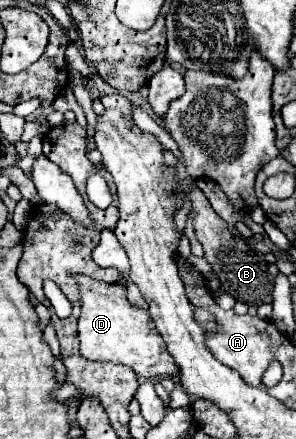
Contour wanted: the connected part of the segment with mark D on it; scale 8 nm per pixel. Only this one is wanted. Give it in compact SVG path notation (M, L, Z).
M76 276L78 292L80 292L80 318L78 318L78 338L80 338L80 354L88 360L108 360L116 364L124 364L132 368L142 378L156 376L176 376L176 364L168 354L164 340L150 326L150 318L144 310L136 310L130 306L126 298L126 286L114 284L106 286L106 282L96 282L88 276Z

